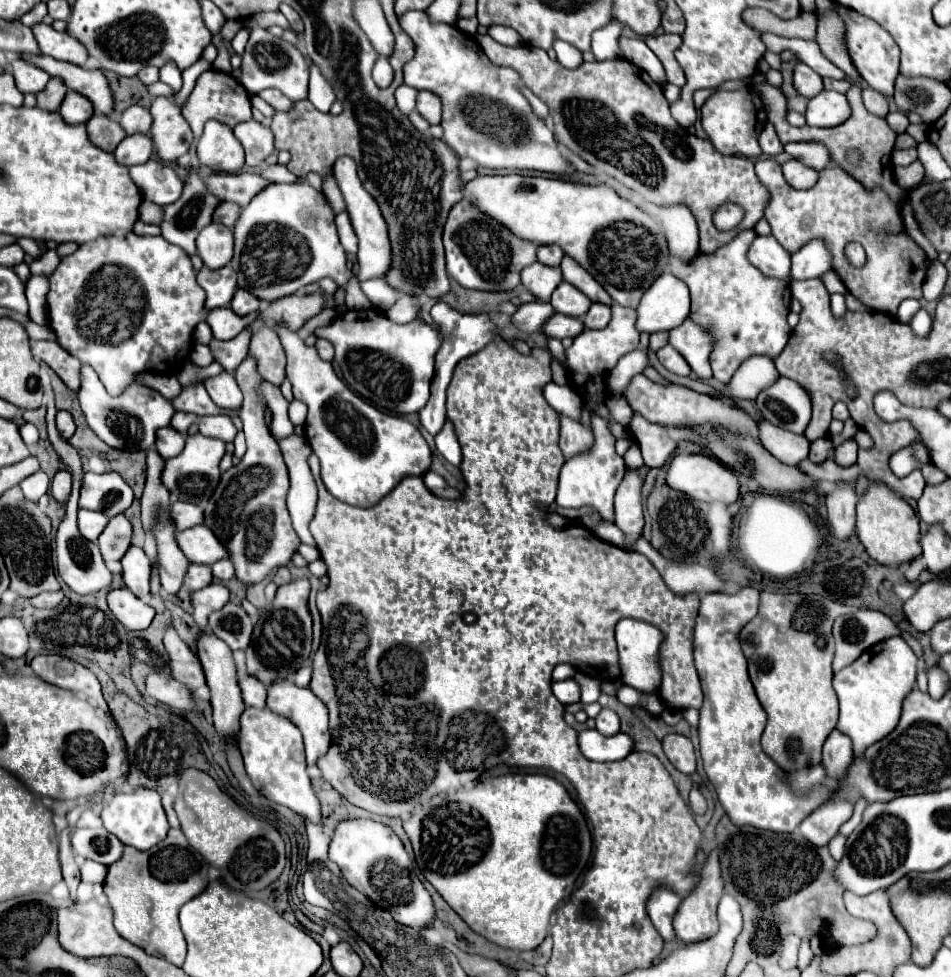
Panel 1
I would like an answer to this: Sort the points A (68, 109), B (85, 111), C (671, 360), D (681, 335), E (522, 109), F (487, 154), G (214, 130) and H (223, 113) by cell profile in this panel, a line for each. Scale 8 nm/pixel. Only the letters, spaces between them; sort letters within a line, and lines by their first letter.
A B
C
D
E F
G
H

